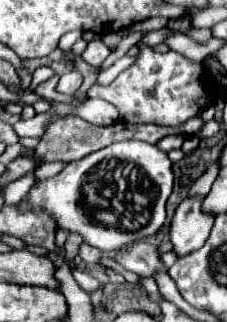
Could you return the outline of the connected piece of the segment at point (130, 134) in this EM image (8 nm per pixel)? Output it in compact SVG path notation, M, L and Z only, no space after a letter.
M69 116L69 118L63 118L63 120L57 120L55 124L51 124L47 128L47 132L41 136L41 142L39 146L35 148L35 156L41 158L43 162L53 162L53 160L63 160L63 162L73 162L73 160L81 160L83 156L91 154L91 152L97 152L117 140L129 140L129 138L137 138L137 140L143 140L143 142L151 142L151 144L157 144L163 136L167 134L183 134L183 136L193 136L197 132L201 132L201 128L205 126L203 118L193 118L177 128L161 128L161 126L129 126L129 122L115 122L111 126L97 126L97 124L91 124L91 122L85 122L83 118L79 116Z

